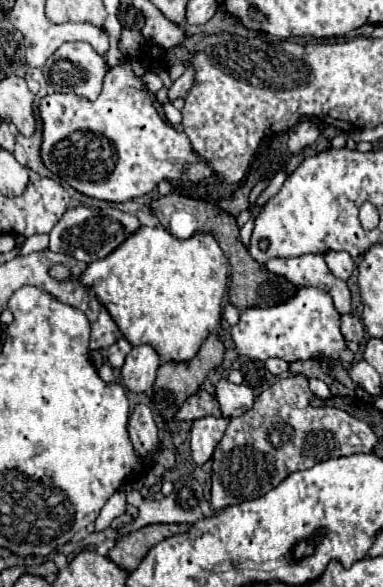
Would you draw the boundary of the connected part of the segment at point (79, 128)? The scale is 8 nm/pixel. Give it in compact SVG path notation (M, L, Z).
M136 55L112 67L104 77L104 89L96 101L74 93L52 93L40 101L44 121L42 161L76 191L96 199L124 203L150 193L160 181L198 183L212 175L210 165L192 151L186 133L164 121L144 83L144 73L154 71L160 57Z

